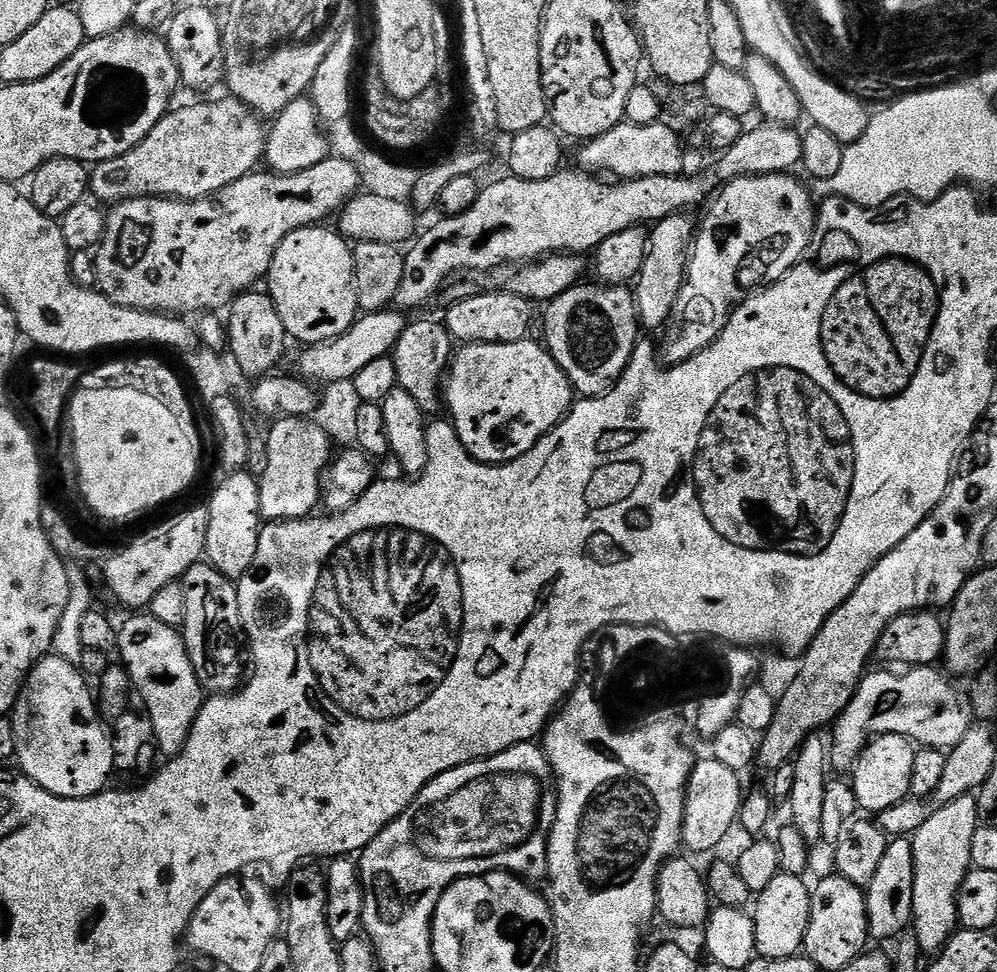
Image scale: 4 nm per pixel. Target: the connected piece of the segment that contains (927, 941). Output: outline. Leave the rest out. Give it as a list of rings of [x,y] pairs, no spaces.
[[[958,796],[949,804],[939,805],[911,833],[914,880],[912,882],[912,923],[914,937],[921,953],[939,953],[948,937],[957,931],[956,894],[960,883],[973,867],[971,839],[978,827],[980,815],[976,809],[976,797]]]

